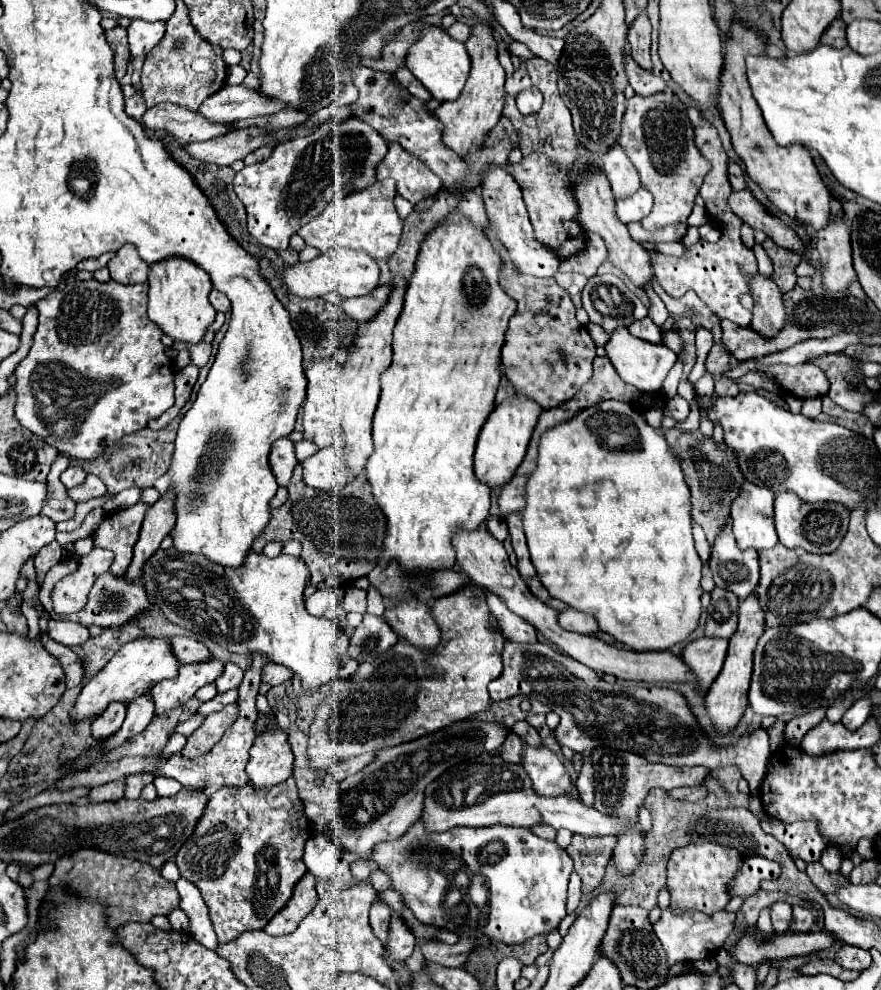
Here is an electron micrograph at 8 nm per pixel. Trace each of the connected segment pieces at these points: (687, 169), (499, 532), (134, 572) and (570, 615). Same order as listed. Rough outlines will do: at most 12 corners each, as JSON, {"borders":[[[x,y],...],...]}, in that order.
{"borders":[[[669,90],[627,100],[619,142],[655,196],[641,220],[685,222],[709,160]],[[487,518],[487,528],[497,540],[505,540],[509,530],[505,518]],[[169,490],[145,514],[127,578],[175,526],[175,494]],[[557,610],[561,628],[579,634],[599,630],[593,616],[573,610]]]}

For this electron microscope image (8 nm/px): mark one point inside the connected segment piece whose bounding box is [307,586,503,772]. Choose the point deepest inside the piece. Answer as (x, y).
(403, 696)

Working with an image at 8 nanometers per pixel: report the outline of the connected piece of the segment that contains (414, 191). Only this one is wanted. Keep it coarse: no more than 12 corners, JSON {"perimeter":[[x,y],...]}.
{"perimeter":[[389,142],[377,180],[393,178],[397,192],[417,204],[441,188],[419,158]]}

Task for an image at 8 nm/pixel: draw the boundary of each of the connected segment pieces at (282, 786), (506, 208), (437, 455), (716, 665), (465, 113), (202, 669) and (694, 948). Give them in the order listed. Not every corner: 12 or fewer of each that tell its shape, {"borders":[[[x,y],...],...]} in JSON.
{"borders":[[[293,778],[209,796],[177,852],[219,942],[307,872]],[[483,178],[493,236],[523,274],[551,278],[559,258],[533,238],[519,184]],[[459,214],[421,240],[365,466],[379,564],[451,568],[517,304]],[[703,636],[685,646],[683,660],[703,692],[727,656],[725,638]],[[489,24],[465,42],[461,98],[433,114],[443,142],[467,156],[499,122],[505,70]],[[221,660],[183,664],[151,688],[155,714],[187,702],[223,674]],[[665,910],[653,926],[669,964],[711,958],[733,912]]]}

